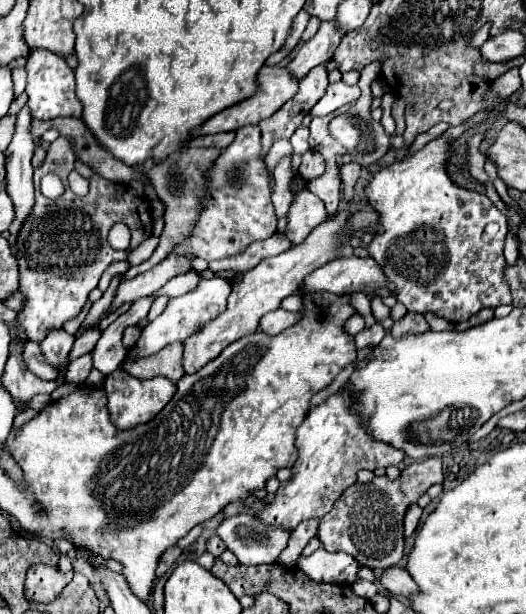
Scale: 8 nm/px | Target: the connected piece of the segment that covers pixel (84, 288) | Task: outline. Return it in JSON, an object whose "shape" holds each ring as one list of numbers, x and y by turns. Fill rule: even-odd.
{"shape":[[59,136,51,146,49,146,49,150,47,150,47,158,45,158,45,162,43,162,43,166,39,166,39,168,35,168,35,206,33,206,33,214,25,220,25,226,21,228,21,234,19,234,19,240,17,240,17,248,19,248,19,252,17,252,17,262,19,262,19,290,21,290,21,294,25,294,27,296,27,302,25,302,25,306,23,306,23,312,21,312,21,316,19,316,19,322,21,322,21,326,23,326,23,330,27,332,27,336,29,336,29,340,33,340,33,342,39,342,45,334,47,334,47,330,49,328,61,328,63,326,63,322,65,320,69,320,69,318,73,318,73,316,77,316,79,312,81,312,81,308,83,308,83,304,87,302,87,296,89,296,89,292,97,286,97,282,99,282,99,278,101,278,101,274,103,274,103,270,111,264,111,262,115,262,115,260,125,260,127,258,127,252,119,252,119,250,113,250,111,246,109,246,109,242,107,242,107,232,109,232,109,228,113,226,113,224,117,224,117,222,123,222,123,224,129,224,129,230,131,230,131,250,133,248,137,248,143,240,147,240,151,234,153,234,153,218,151,218,151,204,149,204,149,200,145,200,135,188,131,188,129,184,119,184,119,182,109,182,109,180,105,180,103,176,99,176,95,170,93,170,93,174,91,174,91,178,89,178,89,182,91,182,91,190,89,190,89,194,85,196,85,198,75,198,73,194,71,194,71,190,67,188,67,176,69,176,69,172,75,168,75,160,77,160,77,156,75,156,75,150,73,150,73,146,71,146,71,142,65,138,65,136],[47,172,55,172,55,174,59,174,61,176,61,180,65,182,65,188,67,188,67,192,65,192,65,196,61,196,61,198,57,198,57,200,49,200,49,198,45,198,43,194,41,194,41,190,39,190,39,180,41,180,41,176,45,176]]}

